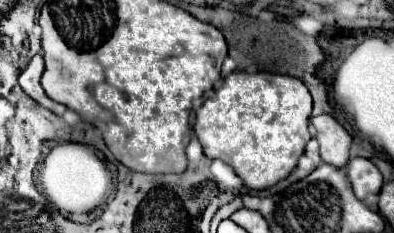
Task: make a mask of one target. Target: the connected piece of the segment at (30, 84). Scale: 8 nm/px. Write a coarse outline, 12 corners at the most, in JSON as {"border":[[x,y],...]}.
{"border":[[40,54],[20,74],[20,86],[40,106],[62,116],[62,104],[46,98],[40,76],[44,60]]}

